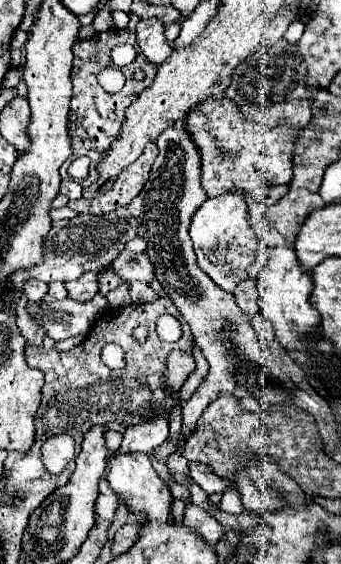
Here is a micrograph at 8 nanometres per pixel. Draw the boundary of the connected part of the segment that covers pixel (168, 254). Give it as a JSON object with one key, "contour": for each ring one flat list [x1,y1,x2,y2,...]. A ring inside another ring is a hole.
{"contour":[[173,124,157,138,159,156,155,158,149,180,145,182,143,190,127,204,129,214,139,222,137,236,147,242,145,254,151,258,155,266,155,278,173,300,181,316,191,326,195,344,201,348,203,356,209,362,209,374,199,384,195,394,183,406,183,440,177,444,175,452,171,452,165,460,171,476,179,484,187,484,187,458,183,458,185,440,195,432,197,422,205,410,205,406,223,390,235,394,237,398,255,396,259,398,261,406,275,406,275,404,293,404,291,398,281,390,279,380,273,378,269,368,265,366,265,358,261,354,261,346,257,342,255,330,251,326,251,318,237,306,233,292,221,290,199,266,195,260,193,244,189,238,191,218,197,208,207,200,205,190,199,184,199,152,191,142,189,134,181,124],[223,354,227,354,227,370,223,370]]}

